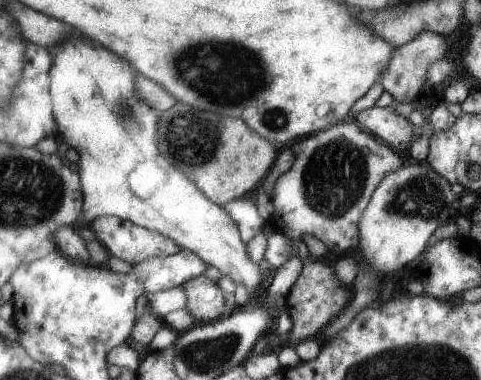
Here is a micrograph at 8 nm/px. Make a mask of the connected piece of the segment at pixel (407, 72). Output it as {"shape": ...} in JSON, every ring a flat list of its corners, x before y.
{"shape":[[431,31,420,32,411,42,398,46,393,50,391,60,387,68,380,74,379,82,385,91,390,92,394,103,408,103,418,98,419,90,427,78,429,67,435,62,449,56,451,44,445,41,444,35]]}

